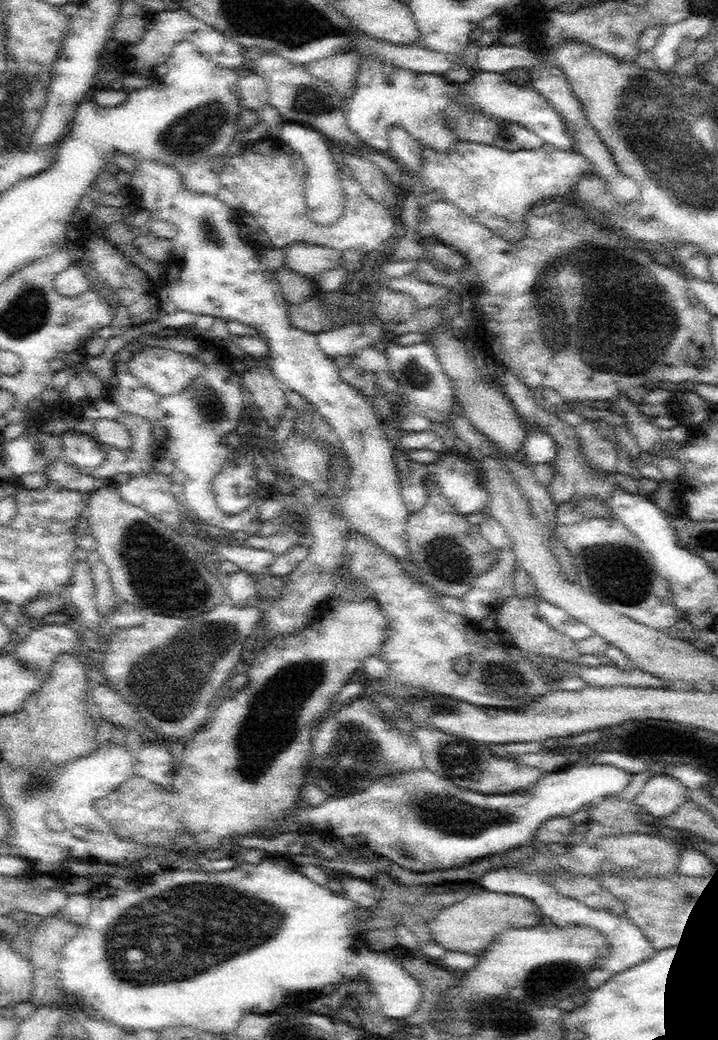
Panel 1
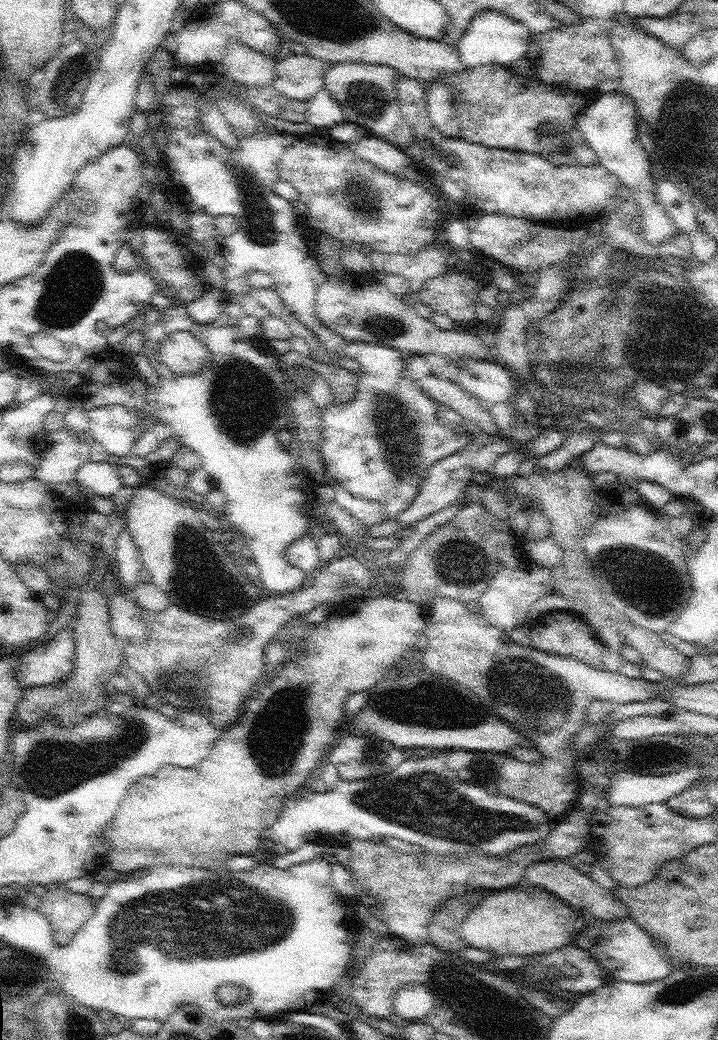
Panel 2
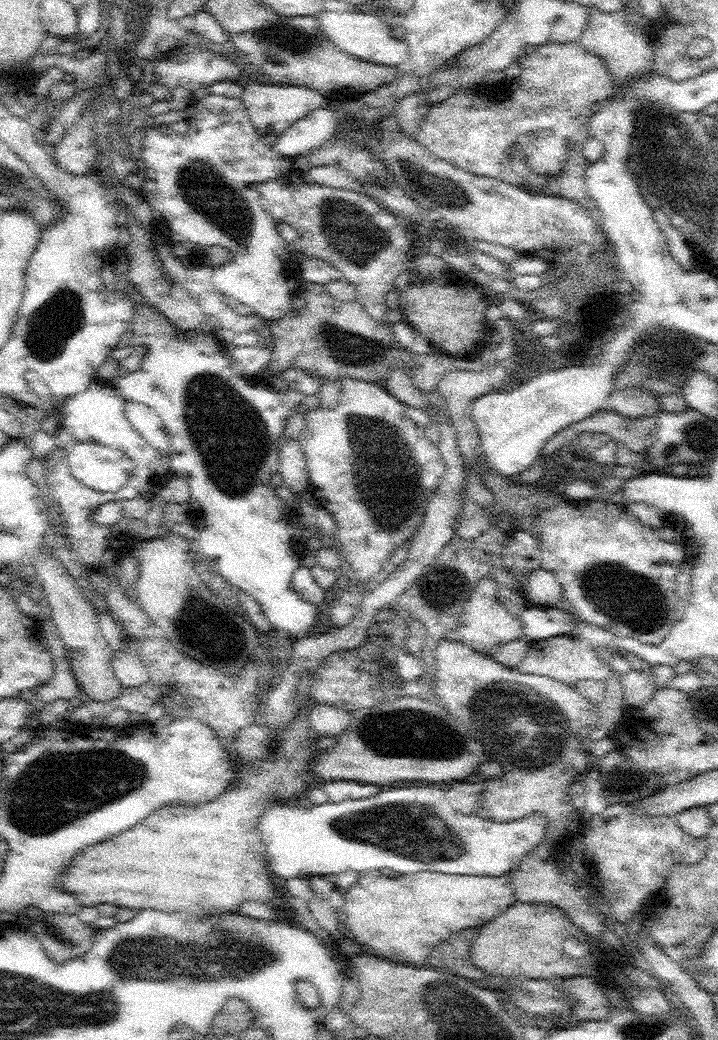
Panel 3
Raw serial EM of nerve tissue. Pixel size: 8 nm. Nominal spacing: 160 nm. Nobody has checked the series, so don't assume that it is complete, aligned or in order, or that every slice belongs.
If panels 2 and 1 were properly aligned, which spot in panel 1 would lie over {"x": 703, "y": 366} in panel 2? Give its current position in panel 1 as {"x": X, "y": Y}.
{"x": 664, "y": 351}

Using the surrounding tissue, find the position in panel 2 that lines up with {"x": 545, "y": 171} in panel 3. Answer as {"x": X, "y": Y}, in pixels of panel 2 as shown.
{"x": 566, "y": 146}

